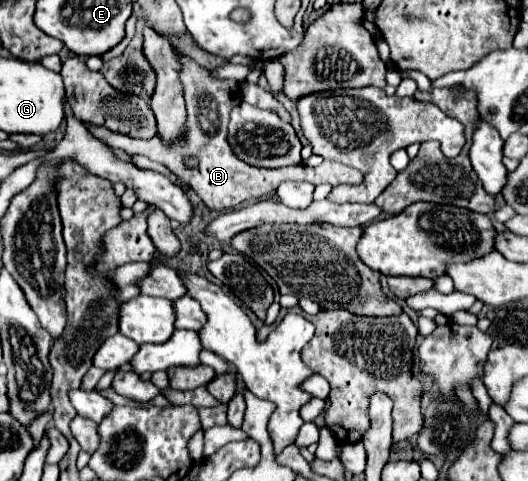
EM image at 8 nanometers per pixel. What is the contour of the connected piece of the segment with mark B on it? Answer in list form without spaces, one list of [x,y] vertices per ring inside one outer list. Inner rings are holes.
[[[171,42],[171,44],[173,44],[175,54],[179,54],[179,62],[181,62],[179,78],[181,78],[183,94],[185,94],[185,102],[187,102],[187,138],[185,138],[185,142],[181,142],[181,150],[161,150],[161,140],[157,136],[151,140],[135,140],[135,138],[127,138],[123,134],[113,134],[107,128],[87,124],[95,138],[107,142],[113,148],[121,148],[127,154],[143,154],[155,162],[165,164],[173,174],[177,174],[183,182],[187,182],[195,190],[195,194],[205,202],[205,206],[209,206],[211,210],[217,210],[217,212],[229,212],[247,200],[269,198],[269,194],[273,194],[279,188],[279,184],[285,180],[309,180],[315,186],[323,184],[323,182],[337,186],[337,184],[355,184],[355,182],[363,180],[363,174],[359,174],[359,170],[349,168],[339,162],[331,162],[331,160],[323,160],[323,164],[317,168],[309,168],[309,166],[299,164],[299,166],[287,166],[287,168],[275,168],[275,170],[255,168],[255,166],[241,162],[233,154],[233,150],[227,142],[229,112],[241,102],[239,82],[213,76],[207,68],[199,66],[193,58],[187,58],[185,54],[181,54],[177,50],[175,42]],[[189,156],[199,158],[197,168],[183,166],[183,160]]]

